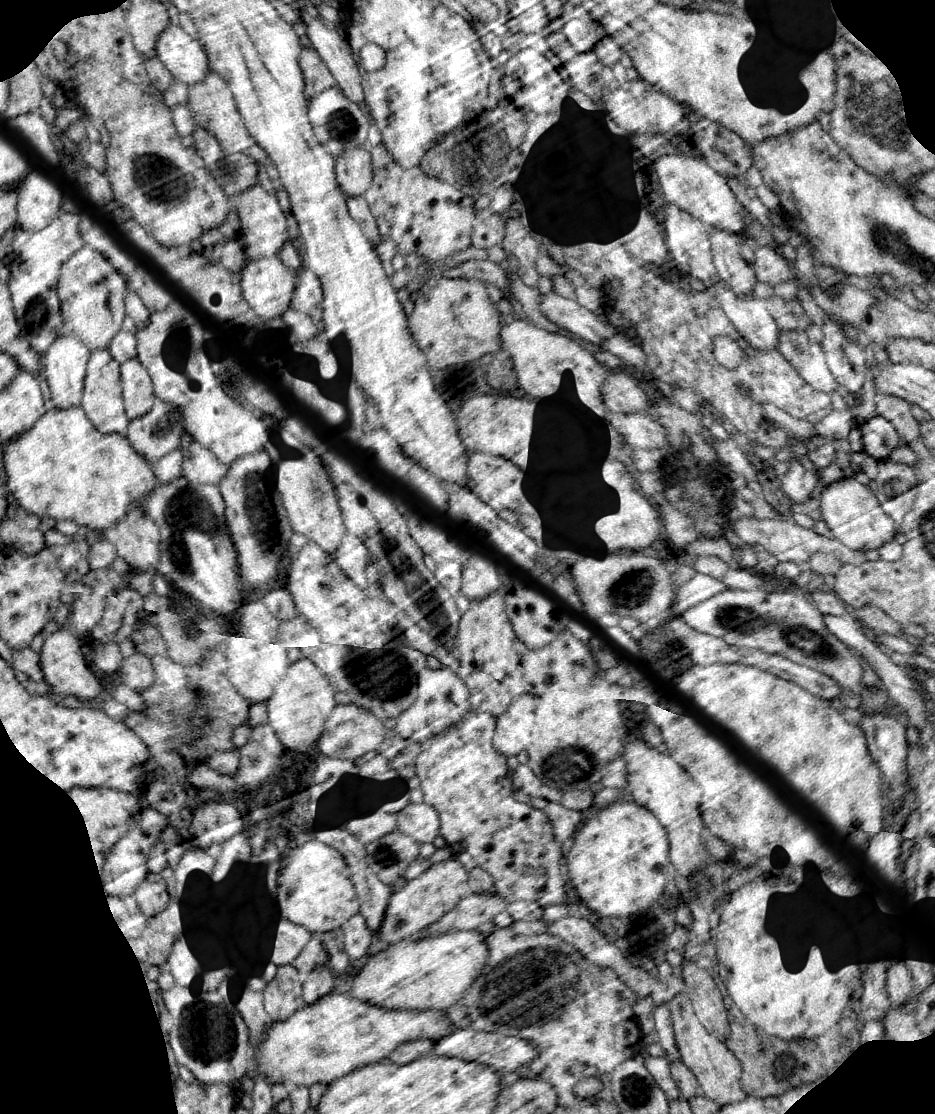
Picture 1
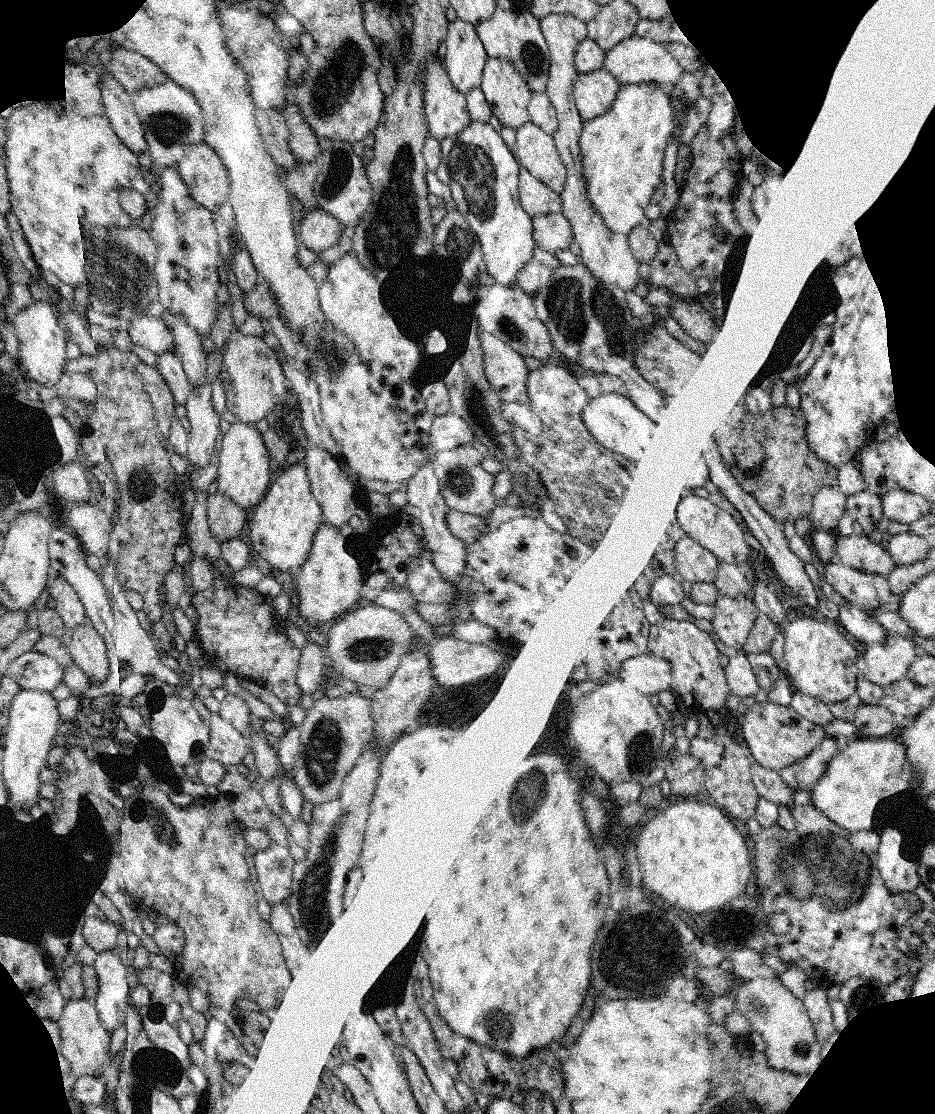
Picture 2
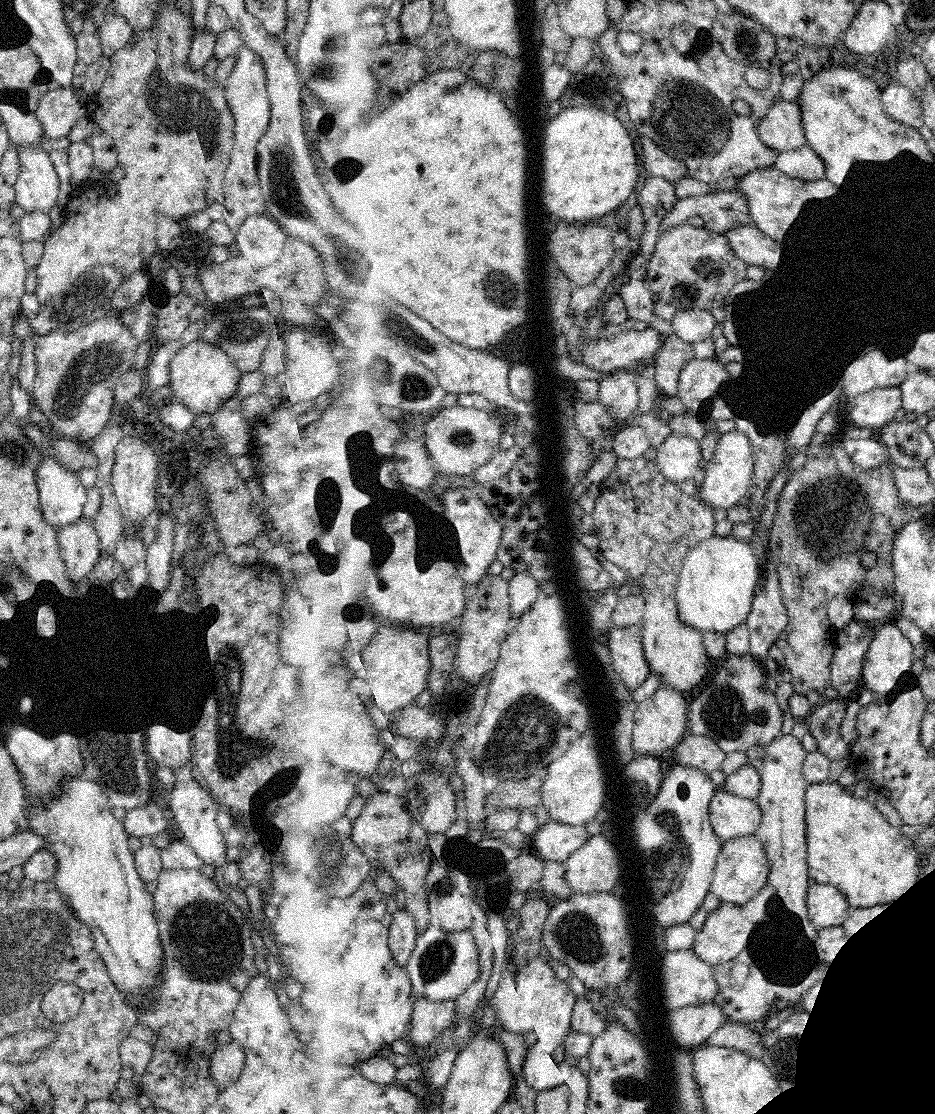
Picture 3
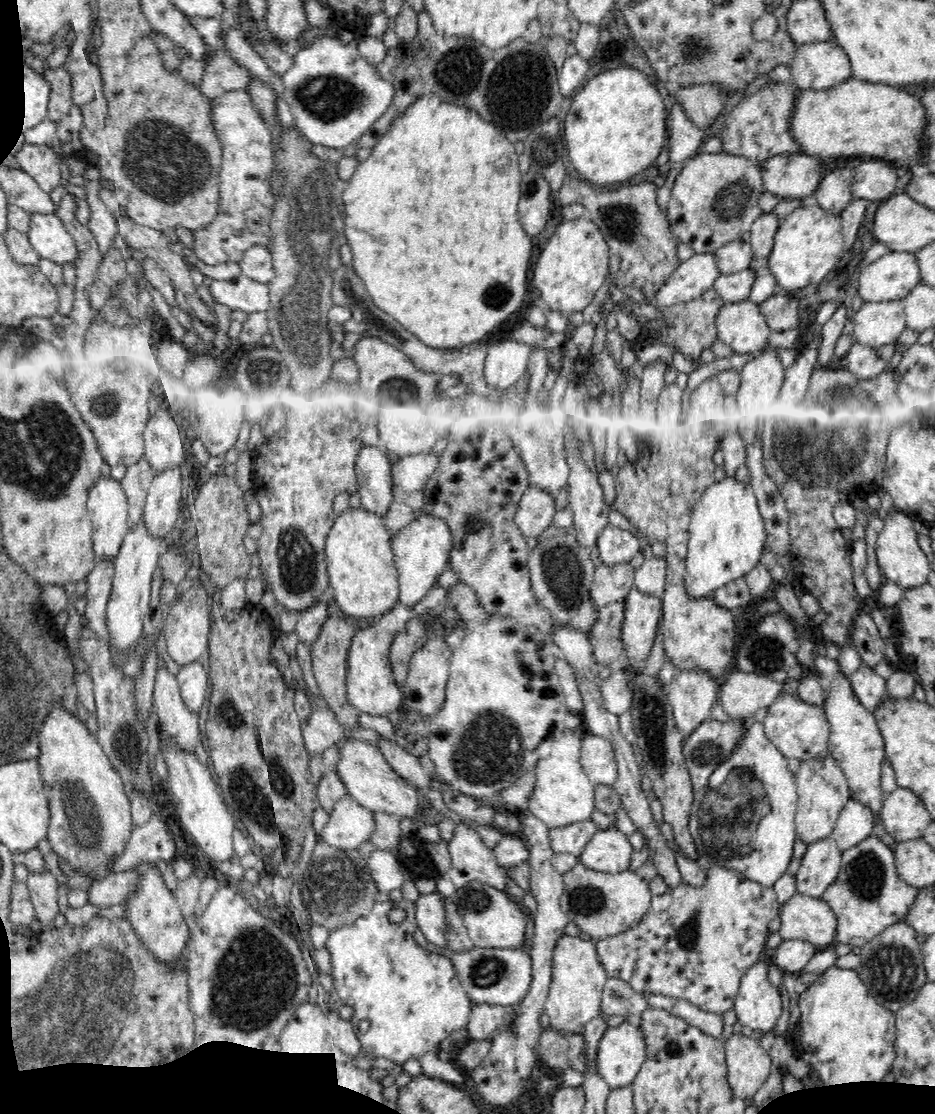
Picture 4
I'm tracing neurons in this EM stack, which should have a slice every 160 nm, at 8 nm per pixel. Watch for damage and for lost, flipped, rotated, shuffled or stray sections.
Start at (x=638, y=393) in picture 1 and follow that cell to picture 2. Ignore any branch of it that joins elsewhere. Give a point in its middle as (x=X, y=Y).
(x=226, y=519)

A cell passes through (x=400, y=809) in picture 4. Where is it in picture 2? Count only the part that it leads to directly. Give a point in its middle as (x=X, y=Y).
(x=204, y=421)

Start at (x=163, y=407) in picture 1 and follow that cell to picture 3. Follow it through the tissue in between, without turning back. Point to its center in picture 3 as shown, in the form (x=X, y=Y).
(x=744, y=783)

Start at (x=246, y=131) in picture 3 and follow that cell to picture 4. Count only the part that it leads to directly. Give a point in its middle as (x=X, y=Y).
(x=244, y=209)

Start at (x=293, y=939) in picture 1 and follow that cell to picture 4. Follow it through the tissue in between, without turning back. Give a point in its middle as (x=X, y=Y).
(x=908, y=228)

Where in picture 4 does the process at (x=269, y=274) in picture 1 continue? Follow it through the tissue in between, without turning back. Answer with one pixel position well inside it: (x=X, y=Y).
(x=607, y=853)

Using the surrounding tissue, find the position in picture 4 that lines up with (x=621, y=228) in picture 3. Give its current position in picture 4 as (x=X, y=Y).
(x=642, y=182)

